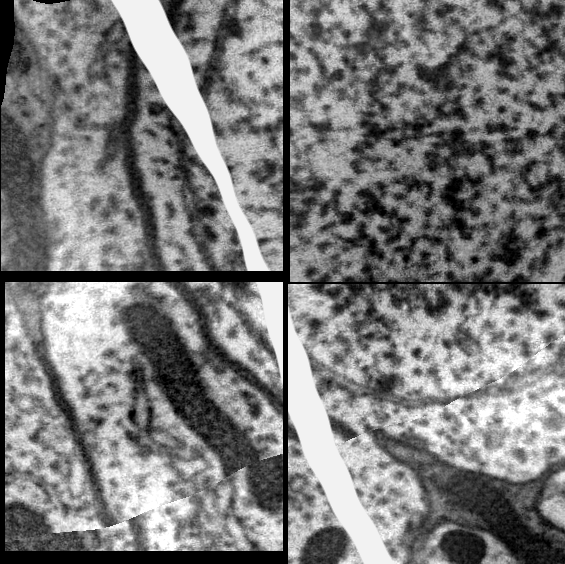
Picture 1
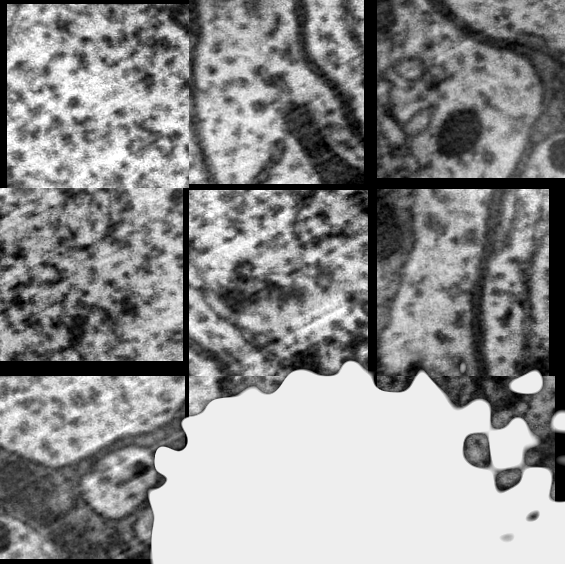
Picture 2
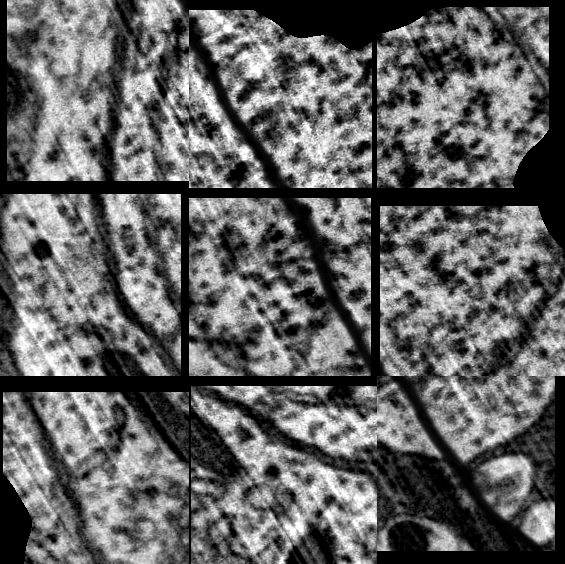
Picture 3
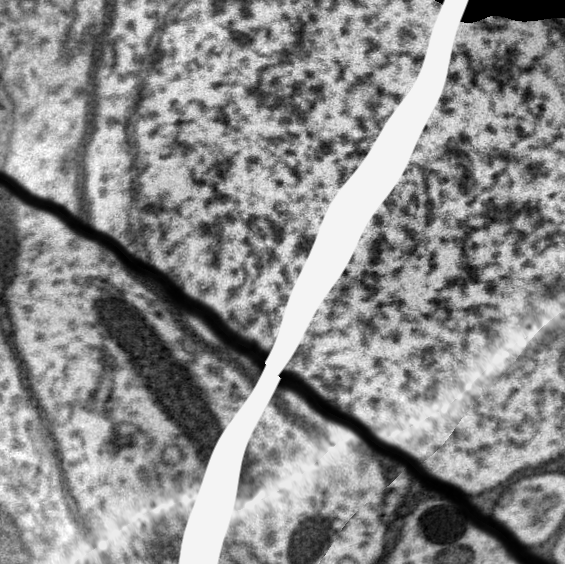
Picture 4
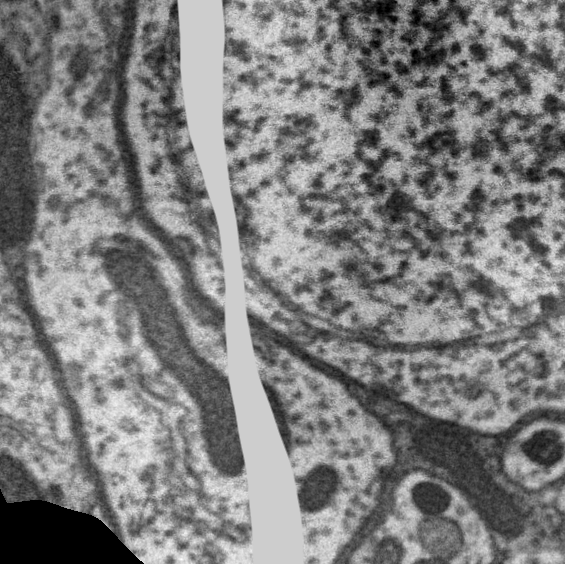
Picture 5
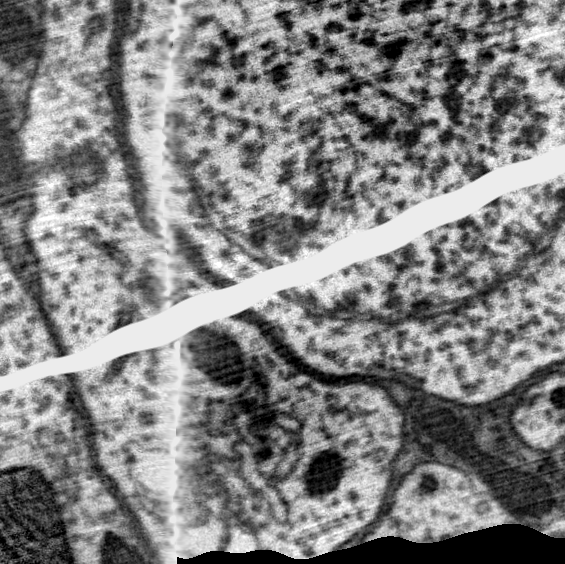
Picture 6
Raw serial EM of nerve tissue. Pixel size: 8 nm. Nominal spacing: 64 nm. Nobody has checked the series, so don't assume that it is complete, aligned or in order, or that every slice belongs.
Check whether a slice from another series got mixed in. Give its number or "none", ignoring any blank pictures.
none

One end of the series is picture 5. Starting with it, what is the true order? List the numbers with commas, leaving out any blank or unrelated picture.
5, 1, 4, 3, 2, 6

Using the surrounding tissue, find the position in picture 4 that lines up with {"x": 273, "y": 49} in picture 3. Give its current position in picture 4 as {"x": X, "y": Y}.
{"x": 291, "y": 28}

